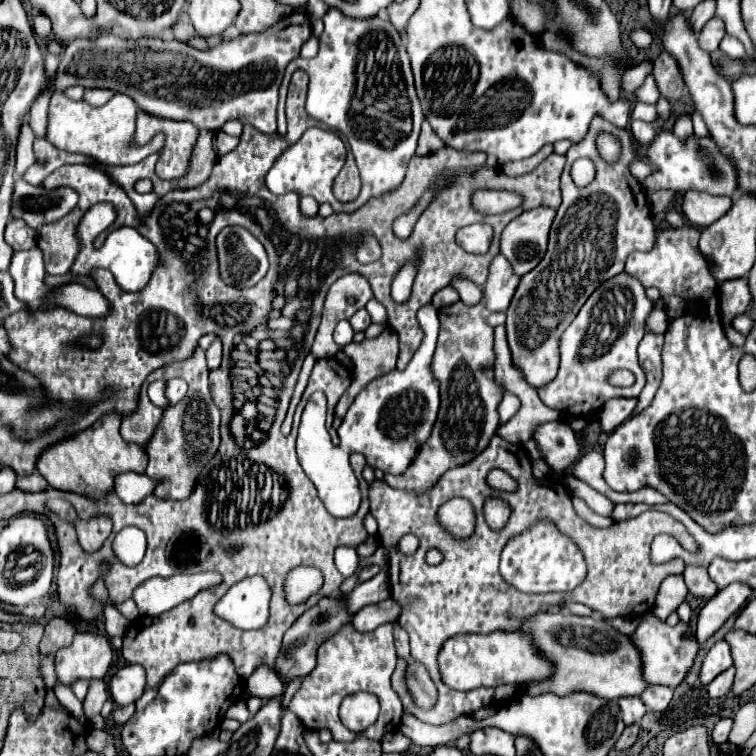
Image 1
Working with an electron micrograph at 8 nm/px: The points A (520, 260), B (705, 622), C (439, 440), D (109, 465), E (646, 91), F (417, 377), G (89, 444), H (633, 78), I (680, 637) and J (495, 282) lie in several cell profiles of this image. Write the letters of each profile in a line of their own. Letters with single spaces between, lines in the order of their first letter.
A
B
C
D G
E
F
H
I
J

